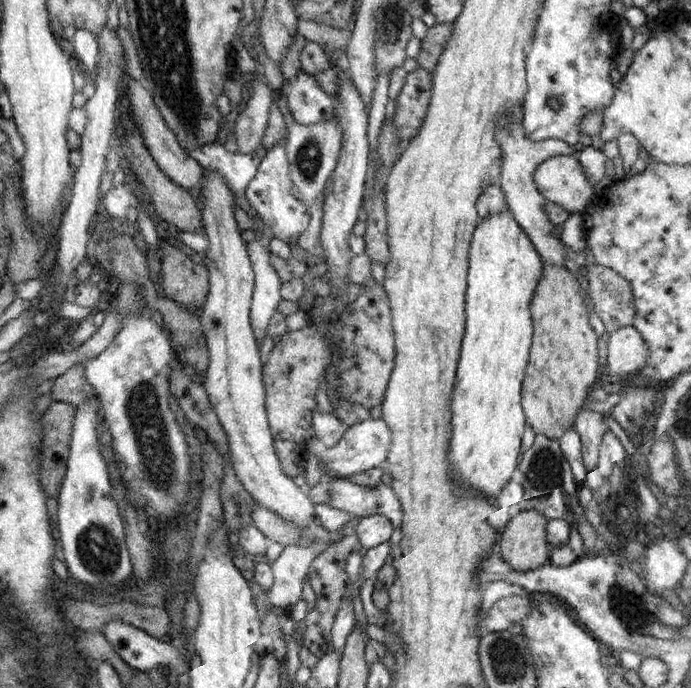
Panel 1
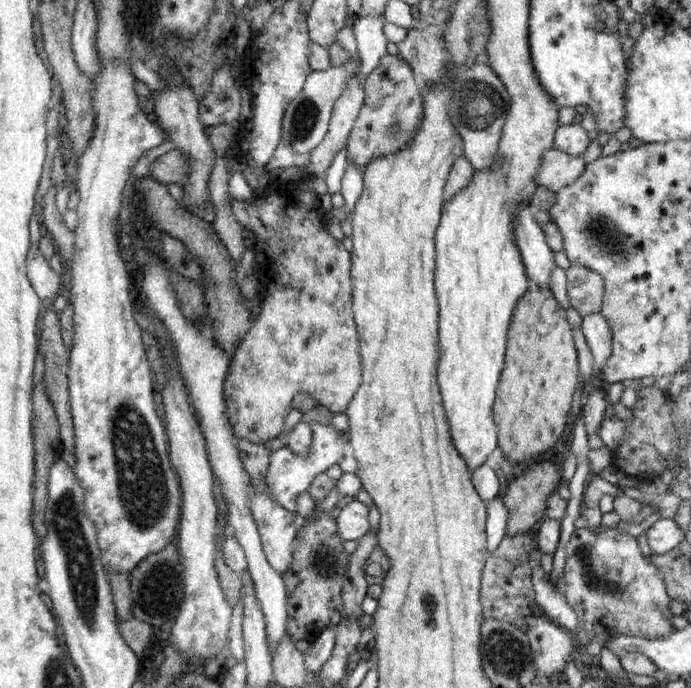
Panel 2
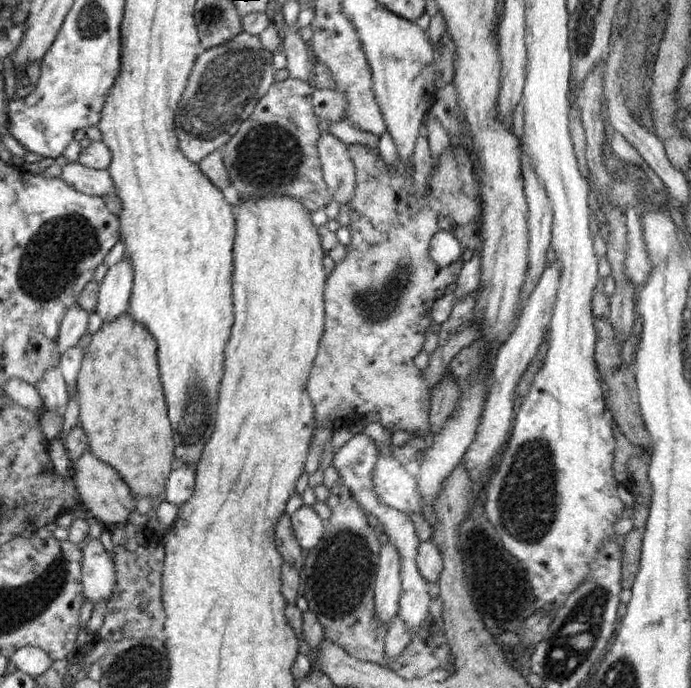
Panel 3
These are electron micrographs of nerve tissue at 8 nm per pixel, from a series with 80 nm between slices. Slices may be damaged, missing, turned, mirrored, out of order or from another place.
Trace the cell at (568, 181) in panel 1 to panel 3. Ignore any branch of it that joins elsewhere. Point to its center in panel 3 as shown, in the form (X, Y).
(96, 182)

